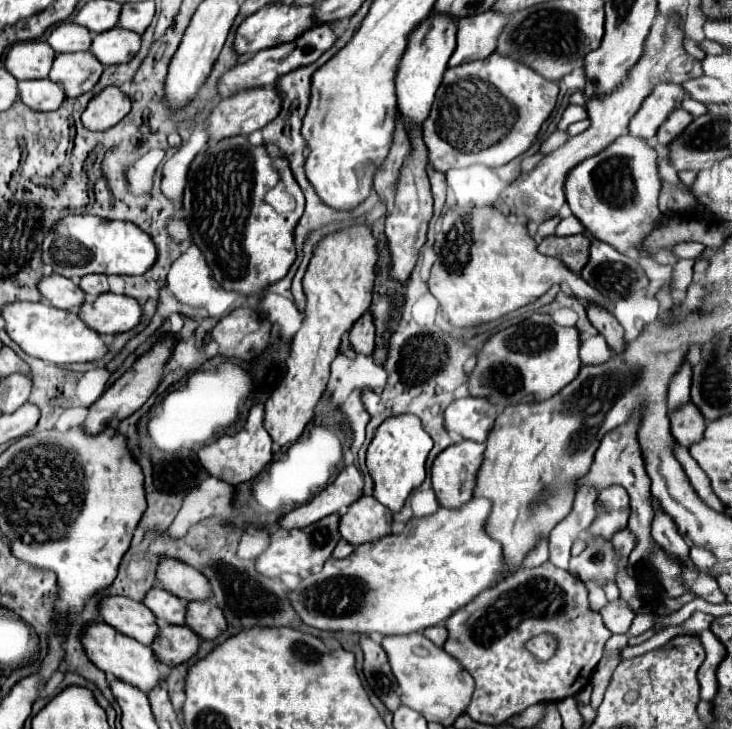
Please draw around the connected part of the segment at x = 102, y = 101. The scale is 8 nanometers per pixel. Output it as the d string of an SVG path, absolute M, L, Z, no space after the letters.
M105 87L89 101L81 119L83 125L91 131L105 131L117 125L129 111L131 99L119 87Z

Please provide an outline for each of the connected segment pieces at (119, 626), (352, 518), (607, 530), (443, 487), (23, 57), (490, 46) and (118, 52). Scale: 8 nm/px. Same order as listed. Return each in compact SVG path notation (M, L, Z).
M113 595L101 599L99 617L115 627L119 633L133 637L143 645L151 645L157 637L157 623L151 611L147 611L147 607L129 597Z
M361 497L341 517L339 531L351 545L361 545L391 535L391 521L393 515L385 505L379 505L373 497Z
M609 485L599 491L595 501L597 517L587 527L587 537L603 537L611 539L617 531L627 527L629 519L629 495L619 485Z
M463 441L437 455L431 467L431 481L441 507L459 509L467 503L467 499L471 499L483 451L483 443Z
M45 41L15 43L5 61L5 69L15 79L45 79L51 71L55 51Z
M495 11L459 19L457 47L449 59L449 67L489 57L495 51L495 37L503 29L505 21L507 15L499 15Z
M113 27L109 31L97 33L93 37L91 53L107 67L129 63L141 49L141 35L127 31L123 27Z

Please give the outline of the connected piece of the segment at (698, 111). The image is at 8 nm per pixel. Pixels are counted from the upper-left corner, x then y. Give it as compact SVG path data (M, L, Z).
M685 99L685 101L683 101L683 107L685 107L693 117L699 117L699 115L707 113L707 105L701 103L701 101L695 101L695 99Z

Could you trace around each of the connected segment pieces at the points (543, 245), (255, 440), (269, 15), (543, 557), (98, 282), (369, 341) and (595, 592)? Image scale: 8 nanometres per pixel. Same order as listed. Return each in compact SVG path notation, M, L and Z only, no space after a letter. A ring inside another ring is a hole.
M577 233L569 237L559 237L559 235L543 237L537 249L543 255L563 261L571 271L579 273L589 261L589 247L591 247L591 237L587 237L585 233Z
M255 405L247 417L245 427L235 435L225 435L205 447L199 449L201 465L217 479L223 479L231 485L241 485L253 477L257 477L265 465L273 459L271 455L271 437L263 427L263 405Z
M267 5L263 9L259 9L255 15L247 17L235 33L235 45L233 51L237 55L245 55L245 53L257 53L269 47L277 47L281 43L291 43L293 39L297 39L299 35L303 35L303 31L307 31L313 23L313 5L307 7L295 7L295 5Z
M543 539L533 551L529 551L529 555L525 557L521 567L539 567L549 559L549 547L547 547L547 539Z
M85 275L81 277L79 281L79 289L85 293L85 295L101 295L101 293L107 293L109 291L109 285L107 285L107 277L105 275Z
M365 311L351 327L349 331L349 341L357 353L363 355L373 355L375 349L375 325L371 311Z
M587 581L587 587L589 587L589 605L595 613L599 613L607 605L607 597L599 587L595 587L595 583Z

